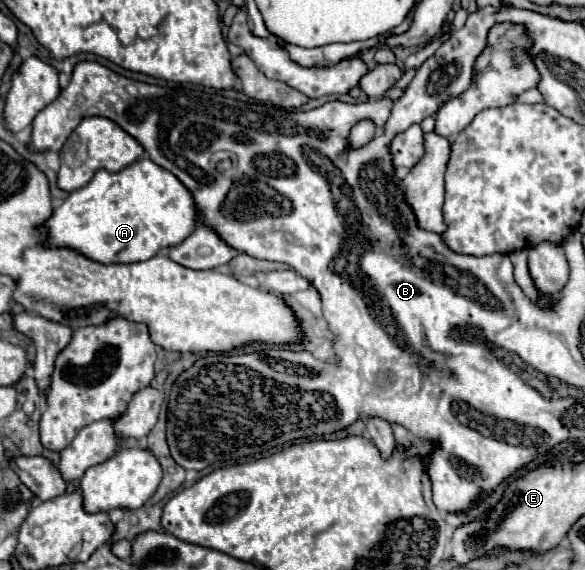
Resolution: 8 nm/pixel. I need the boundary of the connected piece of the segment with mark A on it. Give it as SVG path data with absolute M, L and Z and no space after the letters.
M139 159L119 173L105 169L83 189L69 193L47 221L47 243L73 247L99 263L133 263L157 255L161 249L179 245L197 229L197 203L191 191L167 169L151 159Z

